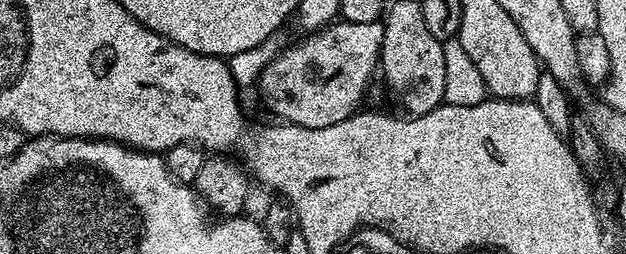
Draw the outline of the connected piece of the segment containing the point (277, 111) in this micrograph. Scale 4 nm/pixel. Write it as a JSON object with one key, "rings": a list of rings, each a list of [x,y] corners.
{"rings":[[[341,19],[339,22],[333,22],[326,28],[321,28],[318,32],[305,35],[304,41],[301,44],[293,43],[291,46],[279,52],[272,59],[270,64],[266,66],[266,70],[262,70],[258,81],[258,89],[264,95],[265,104],[272,110],[276,118],[289,124],[297,124],[298,126],[306,126],[307,128],[321,128],[322,126],[334,126],[334,122],[342,122],[346,118],[355,116],[360,104],[364,100],[364,91],[368,88],[368,83],[372,80],[372,75],[377,75],[378,65],[380,62],[380,47],[382,46],[382,34],[384,33],[384,25],[380,22],[350,22],[346,19]]]}

